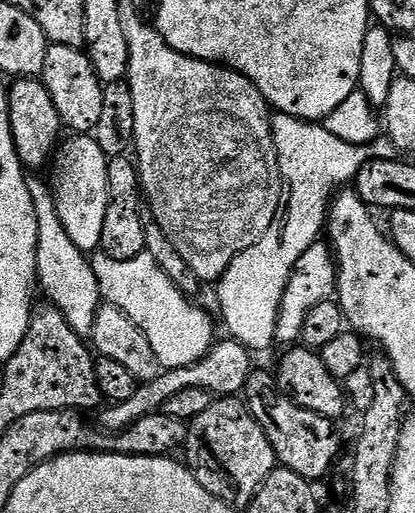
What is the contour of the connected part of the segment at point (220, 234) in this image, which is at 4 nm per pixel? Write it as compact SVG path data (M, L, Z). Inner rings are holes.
M130 19L125 25L125 37L129 47L129 75L127 83L131 90L131 98L135 102L135 163L137 174L141 178L141 191L147 204L154 212L155 222L171 238L175 250L183 254L187 266L197 275L198 281L220 281L222 274L229 269L231 262L243 254L243 250L251 250L271 230L273 219L279 215L283 207L283 177L279 170L277 151L273 141L273 116L269 103L263 98L263 94L243 74L239 74L233 68L227 68L220 64L211 64L208 60L196 60L190 56L184 56L174 50L171 45L161 37L152 23L140 24L137 20Z

